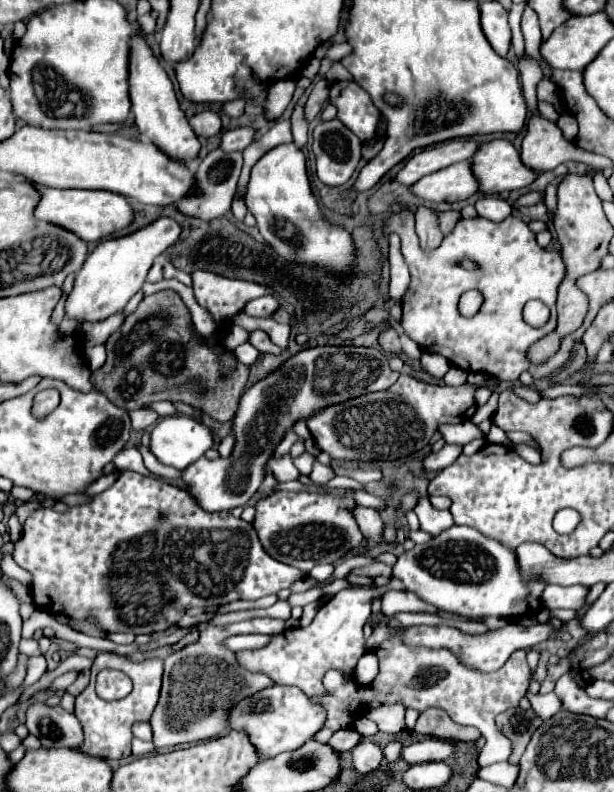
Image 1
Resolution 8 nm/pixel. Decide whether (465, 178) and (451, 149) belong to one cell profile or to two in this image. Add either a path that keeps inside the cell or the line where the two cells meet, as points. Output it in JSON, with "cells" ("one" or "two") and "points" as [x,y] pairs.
{"cells":"two","points":[[411,187],[418,180],[428,177],[438,170],[443,170],[458,162],[471,160]]}

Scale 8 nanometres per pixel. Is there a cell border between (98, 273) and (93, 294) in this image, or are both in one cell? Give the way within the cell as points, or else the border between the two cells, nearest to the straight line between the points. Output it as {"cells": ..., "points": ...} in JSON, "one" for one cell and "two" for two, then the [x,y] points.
{"cells":"one","points":[[95,284]]}

